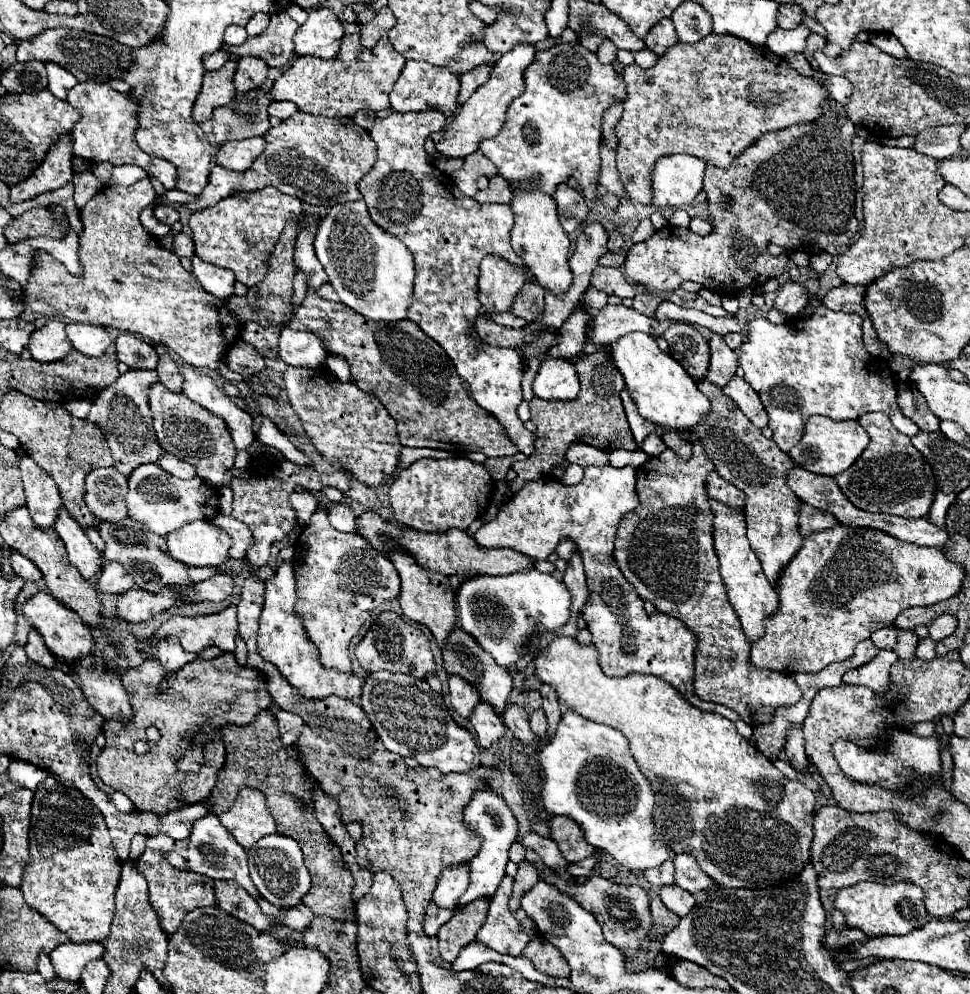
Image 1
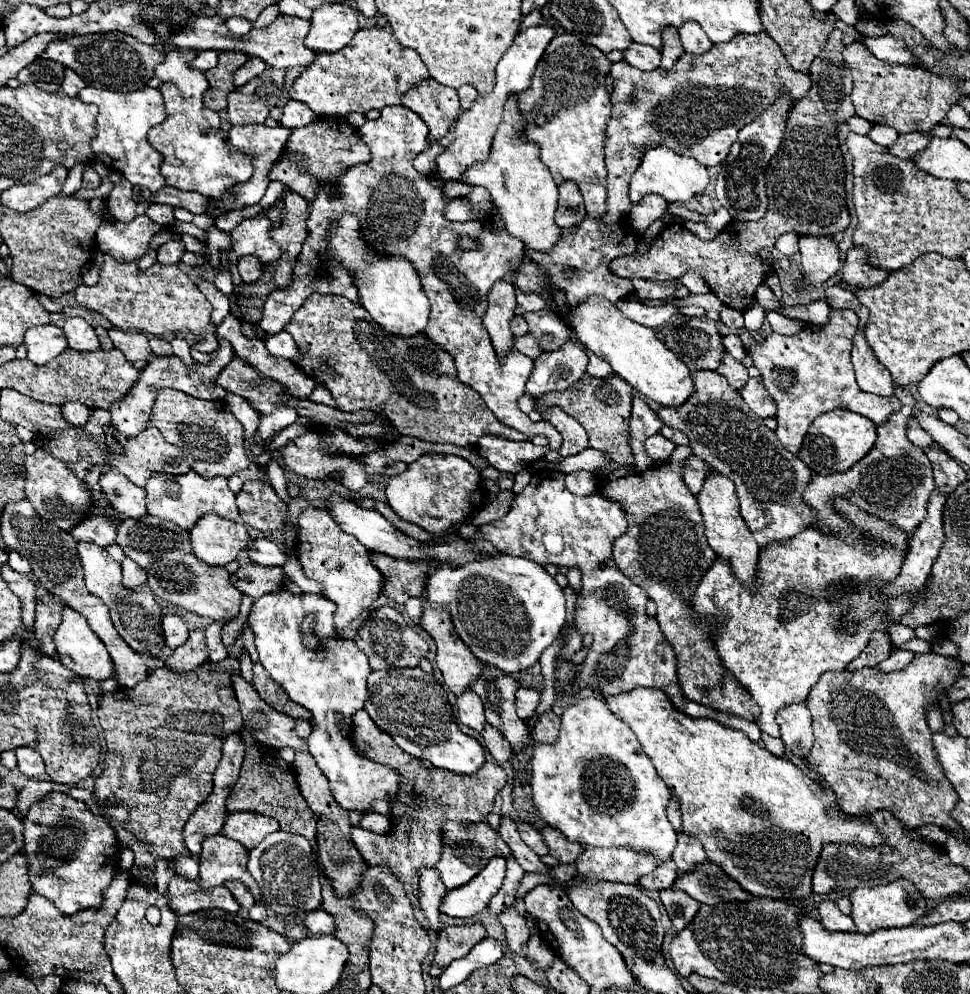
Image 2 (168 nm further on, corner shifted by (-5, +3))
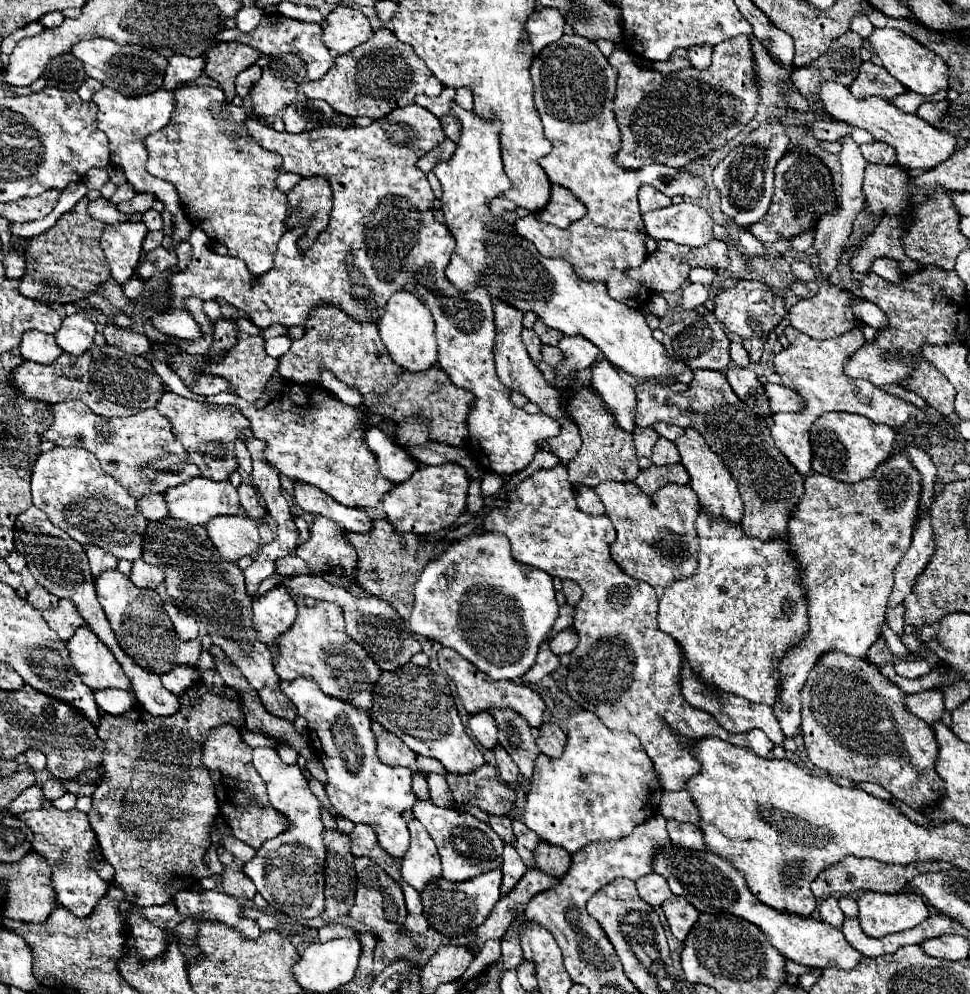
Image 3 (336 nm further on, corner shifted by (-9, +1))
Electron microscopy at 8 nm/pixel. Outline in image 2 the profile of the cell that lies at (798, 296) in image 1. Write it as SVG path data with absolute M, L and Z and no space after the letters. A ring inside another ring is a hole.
M800 237L800 255L804 283L800 287L818 287L840 269L840 249L834 237Z

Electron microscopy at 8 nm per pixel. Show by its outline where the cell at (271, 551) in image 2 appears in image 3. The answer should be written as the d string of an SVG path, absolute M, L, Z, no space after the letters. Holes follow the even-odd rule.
M288 555L288 557L276 561L276 573L282 577L292 577L292 575L308 573L308 567L304 567L304 561L300 557Z

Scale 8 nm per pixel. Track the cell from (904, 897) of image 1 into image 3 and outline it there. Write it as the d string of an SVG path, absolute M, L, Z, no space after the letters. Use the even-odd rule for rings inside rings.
M874 893L858 899L860 927L870 937L886 937L922 923L930 911L926 901L914 893Z

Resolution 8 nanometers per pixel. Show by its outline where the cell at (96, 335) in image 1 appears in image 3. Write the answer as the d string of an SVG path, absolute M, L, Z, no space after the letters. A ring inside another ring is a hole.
M70 315L62 321L62 327L56 331L56 343L72 355L82 355L94 345L96 325L82 317L82 315Z

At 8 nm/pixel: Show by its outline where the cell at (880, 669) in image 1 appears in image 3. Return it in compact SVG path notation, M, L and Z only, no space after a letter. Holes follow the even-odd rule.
M914 659L914 661L898 661L896 663L896 673L902 677L922 677L926 673L930 673L930 665L924 659Z

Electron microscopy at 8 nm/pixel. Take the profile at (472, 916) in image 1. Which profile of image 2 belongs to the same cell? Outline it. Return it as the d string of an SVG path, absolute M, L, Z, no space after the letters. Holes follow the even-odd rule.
M480 923L474 925L452 925L444 927L438 933L436 955L430 967L430 977L438 977L452 961L462 959L470 953L470 949L486 937L486 931Z

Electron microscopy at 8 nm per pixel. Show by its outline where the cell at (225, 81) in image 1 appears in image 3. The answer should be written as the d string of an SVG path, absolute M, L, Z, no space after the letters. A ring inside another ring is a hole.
M238 41L218 43L206 53L204 73L218 83L218 87L226 95L226 101L232 103L232 99L236 97L236 91L234 91L236 75L246 67L254 65L258 57L260 53L244 43L238 43Z

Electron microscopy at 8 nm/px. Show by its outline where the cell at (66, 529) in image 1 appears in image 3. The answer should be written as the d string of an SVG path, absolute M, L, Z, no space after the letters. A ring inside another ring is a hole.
M104 571L96 577L96 593L98 601L104 607L108 621L116 633L120 647L144 669L152 669L154 673L162 673L166 667L176 663L192 663L196 665L200 655L200 639L180 641L164 607L162 599L152 589L138 589L132 585L130 577L122 575L120 571Z

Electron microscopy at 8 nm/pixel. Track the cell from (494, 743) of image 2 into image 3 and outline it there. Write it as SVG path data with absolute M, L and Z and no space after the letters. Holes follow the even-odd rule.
M496 745L494 755L496 755L498 775L500 775L506 783L514 783L514 781L518 779L518 767L516 767L516 763L512 763L510 755L504 751L504 747L502 747L502 745Z

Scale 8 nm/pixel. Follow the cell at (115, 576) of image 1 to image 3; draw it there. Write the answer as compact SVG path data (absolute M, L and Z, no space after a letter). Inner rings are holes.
M136 559L132 563L132 571L130 571L130 581L136 587L146 587L146 589L156 589L162 581L164 581L164 571L160 571L154 565L144 563L142 559Z

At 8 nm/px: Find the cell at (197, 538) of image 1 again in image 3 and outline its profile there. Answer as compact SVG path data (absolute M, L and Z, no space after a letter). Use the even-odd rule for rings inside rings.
M244 515L214 517L206 525L208 537L218 549L224 561L238 561L244 555L252 555L258 545L258 523Z

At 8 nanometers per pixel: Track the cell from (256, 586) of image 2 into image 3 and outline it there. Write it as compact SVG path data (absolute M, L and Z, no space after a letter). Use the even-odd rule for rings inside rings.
M318 575L284 577L280 585L286 587L290 597L312 597L312 599L324 599L324 601L332 601L340 605L344 611L344 619L346 619L346 633L368 651L372 661L382 671L396 671L398 667L406 665L412 659L412 655L422 651L422 645L416 641L412 631L406 627L406 621L382 599L352 595L350 591L342 587L330 585L324 577L318 577Z

